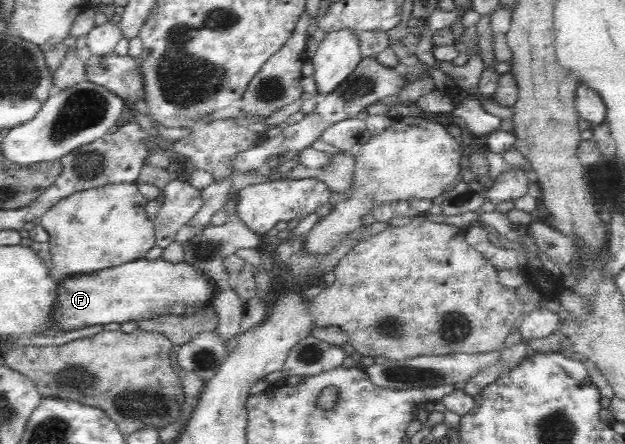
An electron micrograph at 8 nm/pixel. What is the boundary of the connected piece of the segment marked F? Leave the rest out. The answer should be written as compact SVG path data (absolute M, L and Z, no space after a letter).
M141 258L130 263L122 263L117 267L98 271L90 275L80 275L74 278L62 279L58 288L58 299L54 305L55 327L60 332L88 327L90 325L106 325L106 323L140 323L156 317L192 317L206 307L213 307L214 299L218 295L218 284L206 276L206 273L194 268L188 263L170 263L164 259L148 260Z

